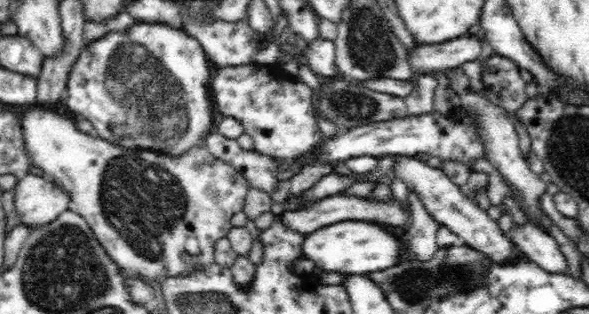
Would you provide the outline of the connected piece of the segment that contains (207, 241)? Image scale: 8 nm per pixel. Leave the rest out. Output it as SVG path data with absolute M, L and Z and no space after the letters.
M33 107L21 113L20 131L29 160L43 169L47 179L53 179L71 193L71 203L85 218L99 244L118 262L119 269L129 269L135 277L155 281L164 275L175 277L211 264L215 242L233 227L230 217L242 210L249 190L245 176L229 162L214 157L206 146L193 147L179 157L149 149L127 149L101 136L81 133L71 119L43 107Z

